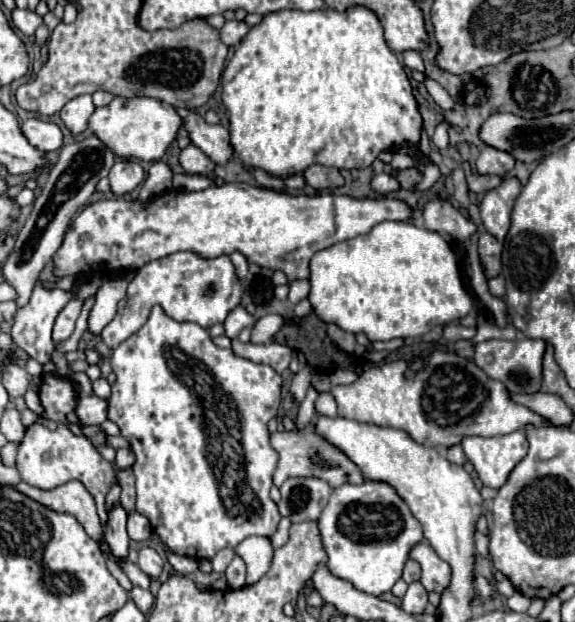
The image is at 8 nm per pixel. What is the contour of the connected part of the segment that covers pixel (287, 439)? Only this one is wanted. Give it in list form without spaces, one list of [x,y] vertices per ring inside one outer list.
[[[315,422],[307,424],[301,430],[295,428],[291,432],[287,432],[287,430],[273,432],[271,434],[271,446],[279,454],[279,464],[277,464],[277,470],[273,474],[273,484],[277,488],[291,476],[315,476],[315,478],[321,478],[321,480],[329,482],[329,486],[333,486],[333,488],[343,486],[347,482],[349,484],[361,484],[363,482],[363,474],[361,474],[359,466],[353,464],[347,458],[345,452],[341,452],[331,442],[327,442],[323,436],[319,436],[315,432]]]

